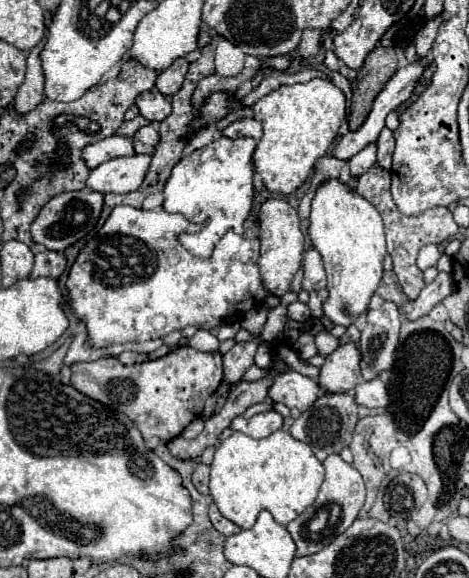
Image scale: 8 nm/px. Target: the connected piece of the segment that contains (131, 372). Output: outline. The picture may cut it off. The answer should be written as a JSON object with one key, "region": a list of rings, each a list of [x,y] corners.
{"region":[[[188,345],[178,347],[176,351],[136,365],[122,365],[116,357],[104,357],[92,363],[72,365],[72,385],[106,403],[114,411],[122,411],[134,425],[140,429],[142,437],[160,437],[164,443],[172,441],[182,433],[182,429],[200,417],[204,401],[220,387],[222,383],[222,355],[220,353],[202,353]]]}

